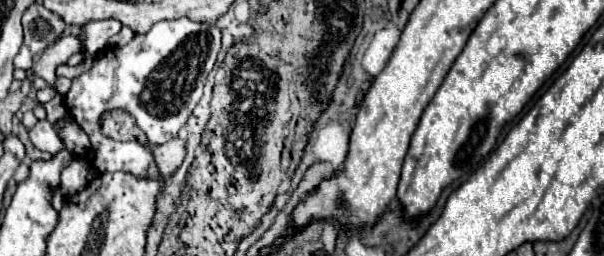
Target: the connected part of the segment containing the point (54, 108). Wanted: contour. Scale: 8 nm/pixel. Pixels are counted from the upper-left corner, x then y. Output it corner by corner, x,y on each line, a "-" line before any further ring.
55,93
55,97
53,97
49,103
43,105
45,111
47,111
47,121
49,121
51,125
57,125
57,123
65,117
65,113
67,113
67,107
65,107
63,99
65,99
63,95

